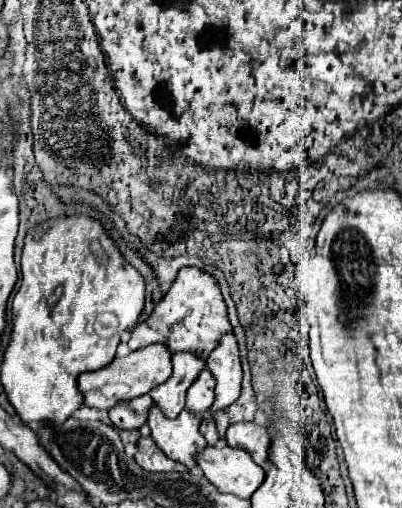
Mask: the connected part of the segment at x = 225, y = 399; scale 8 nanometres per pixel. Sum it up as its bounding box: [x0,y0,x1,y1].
[207,332,241,412]

